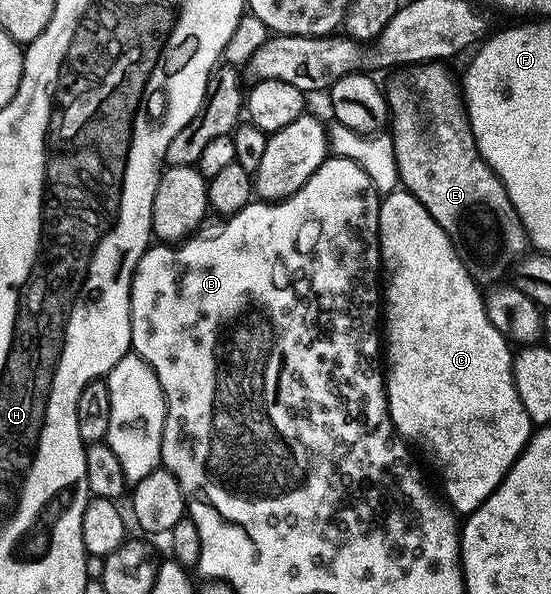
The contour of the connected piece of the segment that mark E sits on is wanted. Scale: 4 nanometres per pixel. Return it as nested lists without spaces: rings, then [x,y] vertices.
[[[421,63],[413,66],[409,70],[410,75],[406,81],[410,85],[416,85],[416,95],[426,104],[425,113],[430,117],[436,117],[436,122],[432,127],[438,131],[440,141],[434,147],[428,141],[424,141],[423,129],[418,127],[415,119],[403,108],[404,103],[400,99],[392,99],[390,103],[390,132],[392,142],[396,148],[396,162],[400,168],[400,185],[413,193],[422,203],[433,219],[446,231],[450,243],[458,251],[458,255],[463,259],[468,267],[468,273],[476,284],[481,287],[496,287],[508,273],[508,268],[530,249],[528,232],[524,230],[522,219],[510,203],[510,195],[506,187],[498,179],[495,171],[480,158],[480,153],[476,150],[475,142],[469,130],[462,124],[462,117],[452,113],[448,106],[448,81],[439,73],[439,68],[428,63]]]

